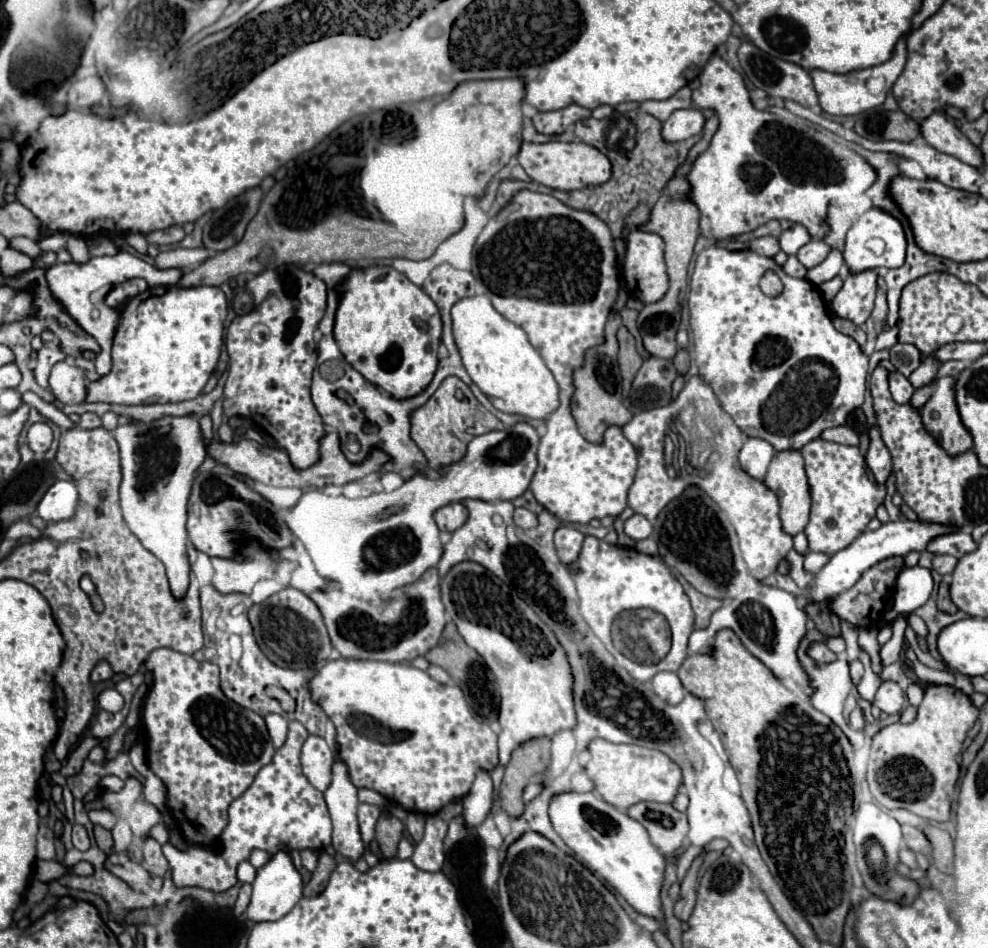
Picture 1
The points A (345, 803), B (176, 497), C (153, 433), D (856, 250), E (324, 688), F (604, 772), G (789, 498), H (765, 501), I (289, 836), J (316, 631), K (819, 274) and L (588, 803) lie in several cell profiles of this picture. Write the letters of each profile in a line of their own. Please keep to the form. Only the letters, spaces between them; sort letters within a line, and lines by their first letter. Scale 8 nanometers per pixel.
A
B C
D
E
F
G
H
I
J
K
L

